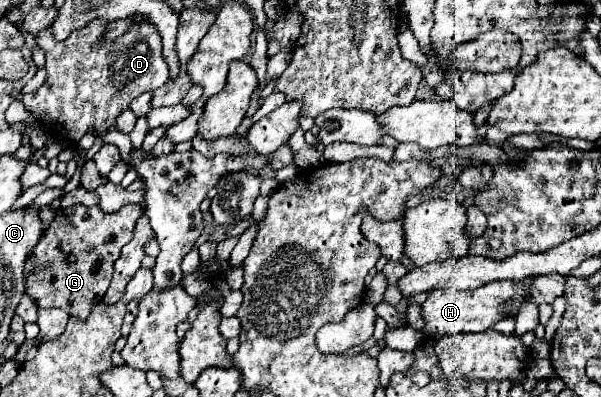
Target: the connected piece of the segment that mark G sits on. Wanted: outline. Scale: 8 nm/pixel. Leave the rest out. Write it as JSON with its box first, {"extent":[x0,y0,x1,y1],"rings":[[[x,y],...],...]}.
{"extent":[26,204,144,320],"rings":[[[128,204],[112,214],[102,214],[98,206],[74,206],[72,210],[58,210],[56,220],[36,244],[34,256],[42,268],[40,272],[28,276],[26,294],[40,308],[60,308],[70,316],[86,320],[92,306],[102,302],[120,250],[130,242],[136,220],[142,214],[144,210],[140,204]]]}

